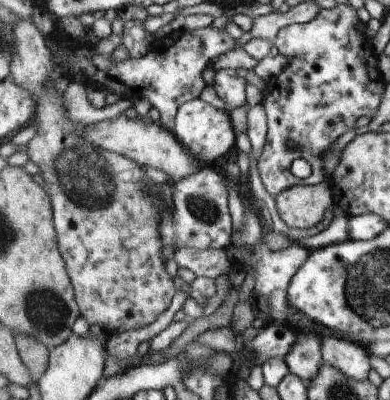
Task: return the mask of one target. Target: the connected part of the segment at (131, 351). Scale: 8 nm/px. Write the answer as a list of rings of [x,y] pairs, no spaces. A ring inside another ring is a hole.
[[[181,291],[176,292],[170,307],[154,321],[150,323],[148,327],[143,327],[140,329],[132,329],[131,332],[126,333],[116,333],[108,337],[105,346],[109,355],[124,361],[124,359],[134,359],[137,357],[138,345],[147,341],[150,343],[153,337],[156,337],[159,333],[162,333],[165,329],[168,329],[172,322],[174,322],[174,317],[182,307],[184,307],[184,300],[187,295]]]

